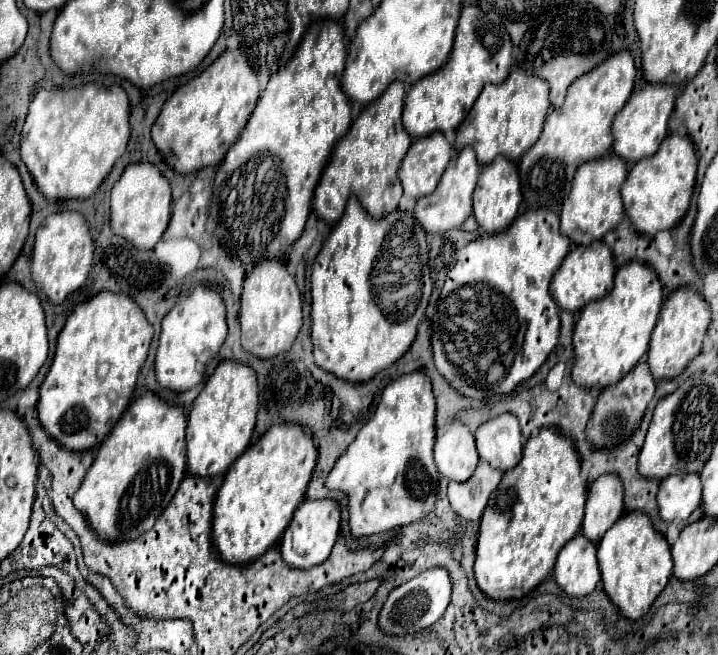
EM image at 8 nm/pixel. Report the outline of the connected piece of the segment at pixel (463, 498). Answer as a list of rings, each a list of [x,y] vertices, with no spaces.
[[[479,460],[477,470],[467,482],[449,482],[447,496],[451,508],[463,520],[477,522],[483,516],[489,494],[497,488],[501,478],[503,478],[501,470],[495,470],[489,464],[485,464],[485,460]]]

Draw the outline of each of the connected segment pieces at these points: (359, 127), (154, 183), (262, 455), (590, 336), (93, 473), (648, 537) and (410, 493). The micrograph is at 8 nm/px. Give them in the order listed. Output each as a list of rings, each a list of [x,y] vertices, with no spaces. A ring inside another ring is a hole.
[[[391,82],[389,88],[373,102],[369,102],[359,118],[351,124],[349,132],[335,144],[335,150],[321,174],[321,180],[315,188],[315,212],[327,224],[335,224],[345,210],[345,202],[351,194],[355,194],[363,208],[381,218],[393,210],[397,210],[401,198],[401,182],[397,170],[401,160],[405,158],[411,138],[401,124],[401,112],[405,102],[405,86],[403,82]]]
[[[135,162],[129,164],[119,182],[111,190],[111,228],[125,240],[133,242],[135,248],[153,250],[163,236],[171,216],[171,186],[169,180],[159,172],[155,164]]]
[[[275,424],[229,468],[213,508],[213,544],[229,564],[251,562],[285,532],[317,464],[317,446],[299,424]]]
[[[627,262],[615,272],[615,286],[609,296],[589,302],[575,324],[573,346],[575,366],[571,376],[579,386],[609,386],[617,384],[647,352],[649,336],[655,328],[657,314],[663,304],[663,286],[655,270],[643,262]]]
[[[153,392],[137,396],[127,406],[117,426],[99,446],[97,458],[73,500],[103,540],[135,540],[167,508],[187,472],[185,428],[183,408],[167,404]]]
[[[625,512],[597,544],[603,590],[619,608],[623,618],[641,618],[671,576],[671,552],[663,534],[659,534],[643,512]]]
[[[411,372],[401,376],[383,388],[381,400],[373,418],[359,430],[345,454],[337,460],[325,486],[339,488],[349,496],[349,524],[355,538],[387,532],[397,526],[419,522],[435,504],[439,474],[433,464],[433,440],[435,440],[435,398],[431,392],[429,376],[423,372]]]

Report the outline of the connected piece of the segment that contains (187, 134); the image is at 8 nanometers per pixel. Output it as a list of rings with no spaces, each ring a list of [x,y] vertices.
[[[239,48],[225,50],[209,68],[179,86],[163,104],[159,118],[151,128],[153,144],[179,174],[217,166],[245,128],[259,94],[257,76],[243,52]]]

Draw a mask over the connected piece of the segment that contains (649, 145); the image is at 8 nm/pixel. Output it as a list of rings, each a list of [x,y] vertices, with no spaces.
[[[647,82],[643,88],[631,94],[623,110],[613,120],[613,150],[617,156],[621,156],[627,162],[637,162],[641,158],[653,156],[661,142],[667,136],[667,124],[669,116],[675,108],[679,96],[679,88],[671,84],[653,84]]]

